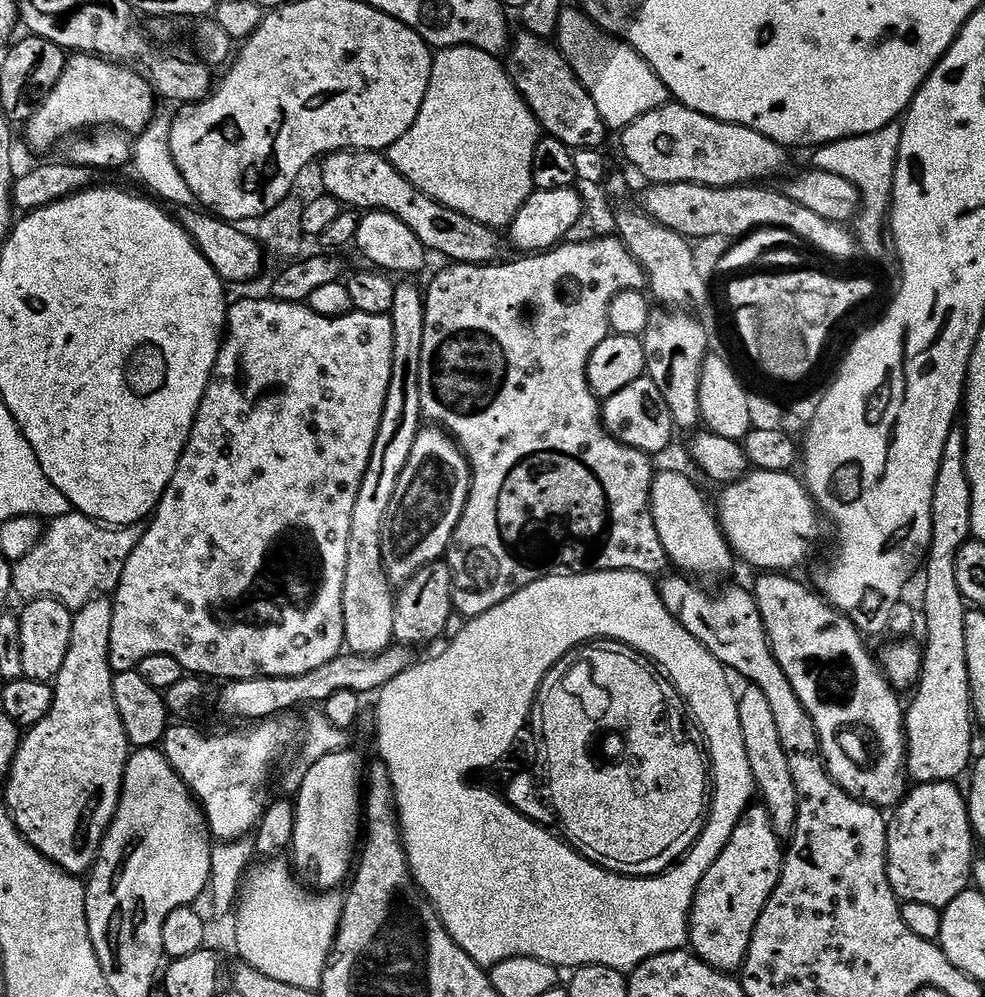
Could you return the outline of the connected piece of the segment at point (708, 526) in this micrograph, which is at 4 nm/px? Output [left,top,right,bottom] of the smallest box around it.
[650,471,734,578]

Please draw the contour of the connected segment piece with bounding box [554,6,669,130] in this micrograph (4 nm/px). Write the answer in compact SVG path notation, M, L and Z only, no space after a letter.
M561 7L554 43L582 86L586 86L590 98L594 98L594 106L598 106L598 114L602 114L609 129L625 128L631 120L646 114L646 110L654 110L669 99L668 87L651 66L627 42L599 28L579 7Z

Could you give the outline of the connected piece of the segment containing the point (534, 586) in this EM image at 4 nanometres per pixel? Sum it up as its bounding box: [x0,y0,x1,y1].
[375,570,754,973]

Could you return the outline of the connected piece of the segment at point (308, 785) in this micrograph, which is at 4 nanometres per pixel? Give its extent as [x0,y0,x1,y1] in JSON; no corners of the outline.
[290,746,366,890]

